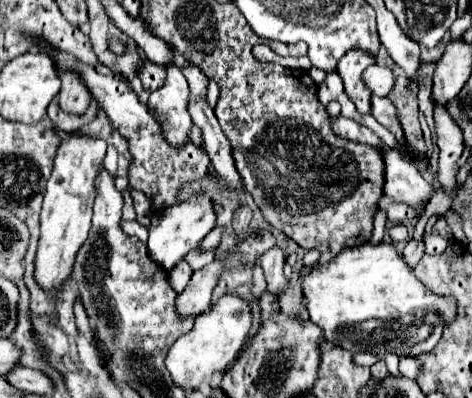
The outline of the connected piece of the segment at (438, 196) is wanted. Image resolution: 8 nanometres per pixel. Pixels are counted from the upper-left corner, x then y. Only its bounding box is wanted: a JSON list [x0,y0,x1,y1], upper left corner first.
[413,189,453,240]

